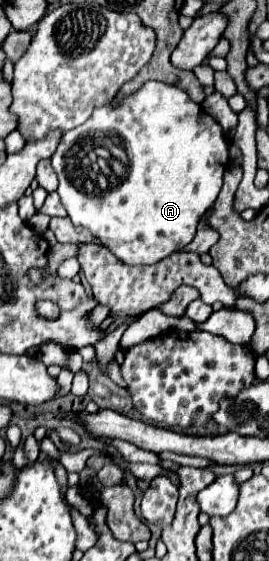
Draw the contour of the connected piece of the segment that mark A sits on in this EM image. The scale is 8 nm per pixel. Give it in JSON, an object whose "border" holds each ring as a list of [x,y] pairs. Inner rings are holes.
{"border":[[[145,82],[117,106],[103,104],[93,110],[85,124],[65,132],[51,156],[51,164],[59,178],[61,204],[75,226],[91,230],[103,246],[127,264],[155,264],[193,240],[199,220],[215,204],[223,186],[229,144],[215,118],[191,102],[185,90],[163,82]],[[99,156],[103,156],[103,188],[99,182]]]}

